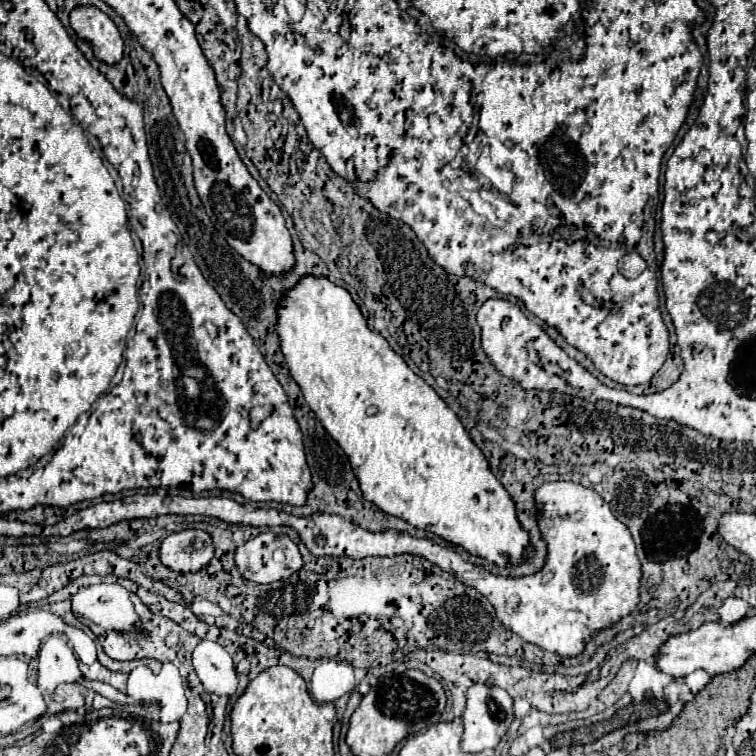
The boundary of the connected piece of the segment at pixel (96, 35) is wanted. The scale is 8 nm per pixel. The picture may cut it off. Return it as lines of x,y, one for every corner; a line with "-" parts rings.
96,6
74,8
70,12
70,24
80,38
86,38
92,44
92,50
98,60
106,64
116,64
122,58
122,36
112,18

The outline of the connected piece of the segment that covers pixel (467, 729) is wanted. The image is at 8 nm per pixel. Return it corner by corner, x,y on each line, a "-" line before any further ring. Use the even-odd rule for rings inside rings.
474,684
468,690
468,704
464,710
464,736
462,736
462,748
466,752
482,752
482,750
494,750
502,736
508,732
510,722
514,720
514,710
512,710
512,698
508,692
496,688
496,686
484,686
484,684

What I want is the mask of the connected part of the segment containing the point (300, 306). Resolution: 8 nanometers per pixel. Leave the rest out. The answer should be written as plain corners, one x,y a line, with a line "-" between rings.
306,274
302,276
294,288
290,290
284,290
278,298
278,308
276,308
276,332
278,332
278,338
280,338
280,350
284,354
284,360
286,360
286,366
290,370
290,376
296,380
296,384
302,388
304,392
304,398
310,406
310,410
316,414
316,418
322,422
322,426
328,430
328,434
338,442
338,446
346,452
350,464
352,464
352,470
360,482
360,488
362,488
362,494
366,500
370,500
372,504
376,504
380,510
384,510
386,514
390,516
396,516
396,518
402,518
404,522
412,524
414,528
418,530
426,530
426,532
432,532
440,538
444,538
446,542
454,544
454,546
460,546
464,548
468,554
472,556
480,556
488,562
494,562
498,566
506,566
506,564
522,564
522,556
524,556
524,550
528,548
530,544
530,534
520,526
518,522
518,514
516,514
516,506
514,506
514,500
510,498
510,494
506,492
506,488
500,484
500,480
492,474
490,466
488,466
488,460
486,456
482,454
482,450
472,442
472,438
466,434
464,426
460,424
458,416
444,404
444,400
418,376
410,370
410,366
402,360
402,356
398,356
390,344
386,342
386,338
382,338
380,334
372,332
366,324
366,318
362,316
358,304
352,300
350,292
342,286
336,286
334,282
330,282
328,278
322,278
322,276
312,276
312,274

